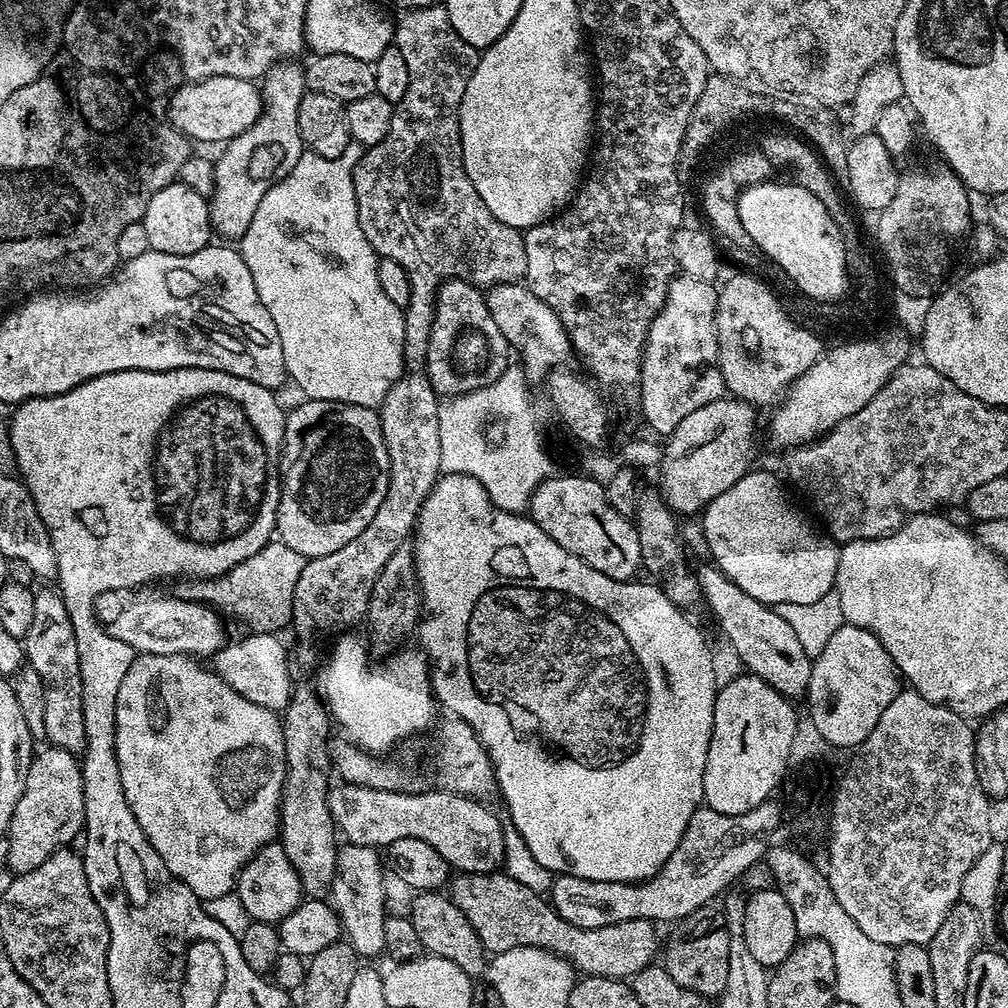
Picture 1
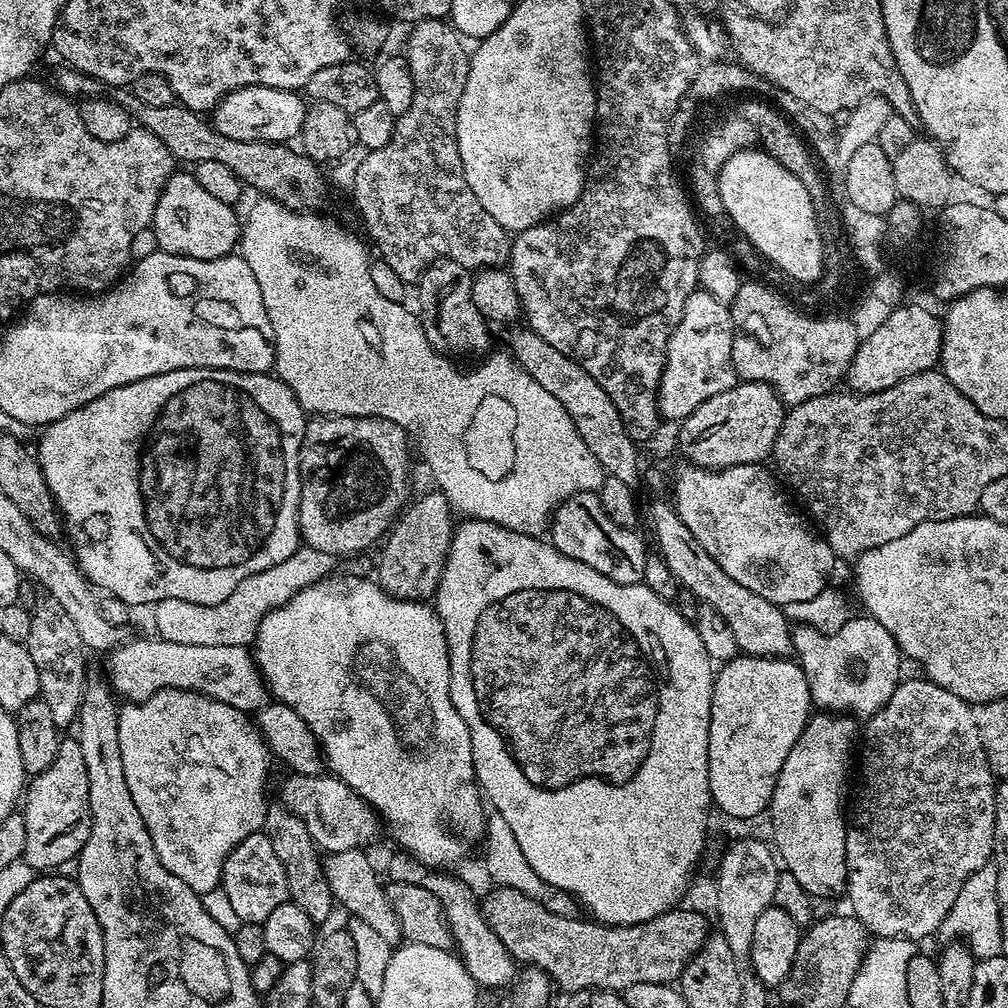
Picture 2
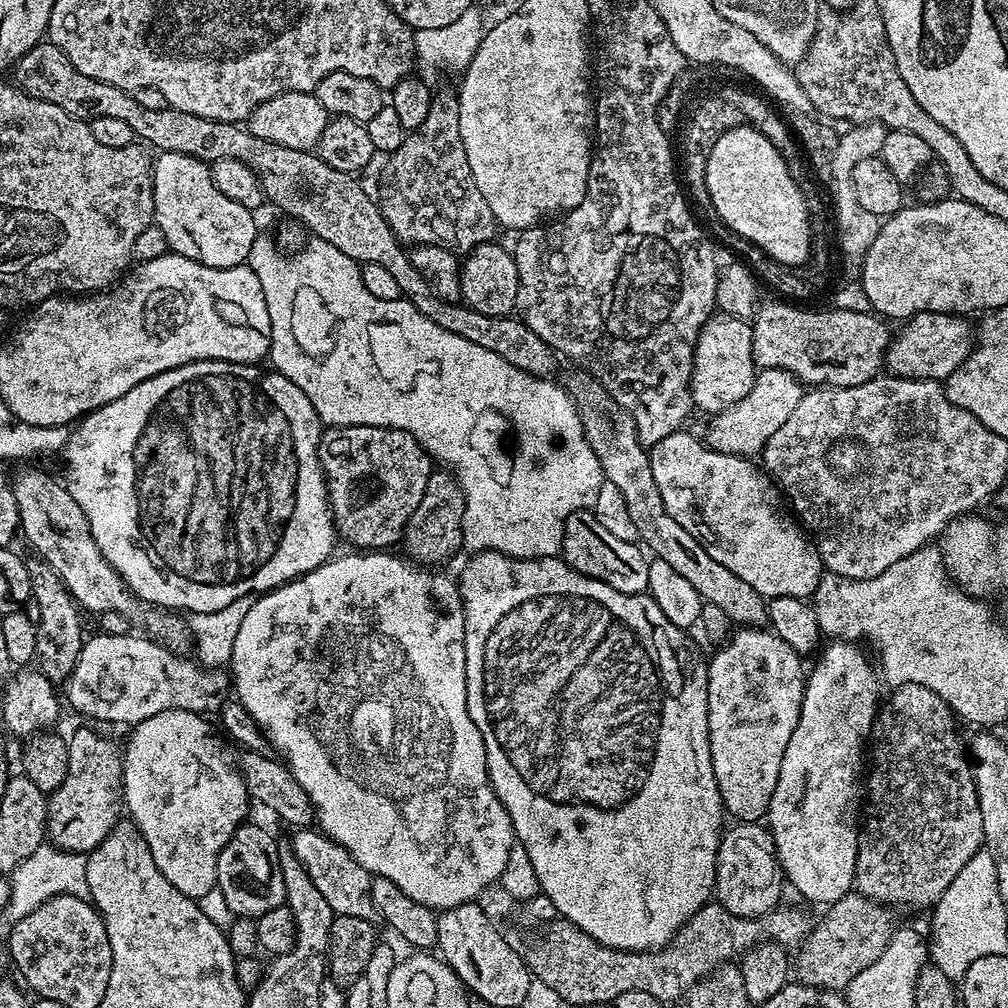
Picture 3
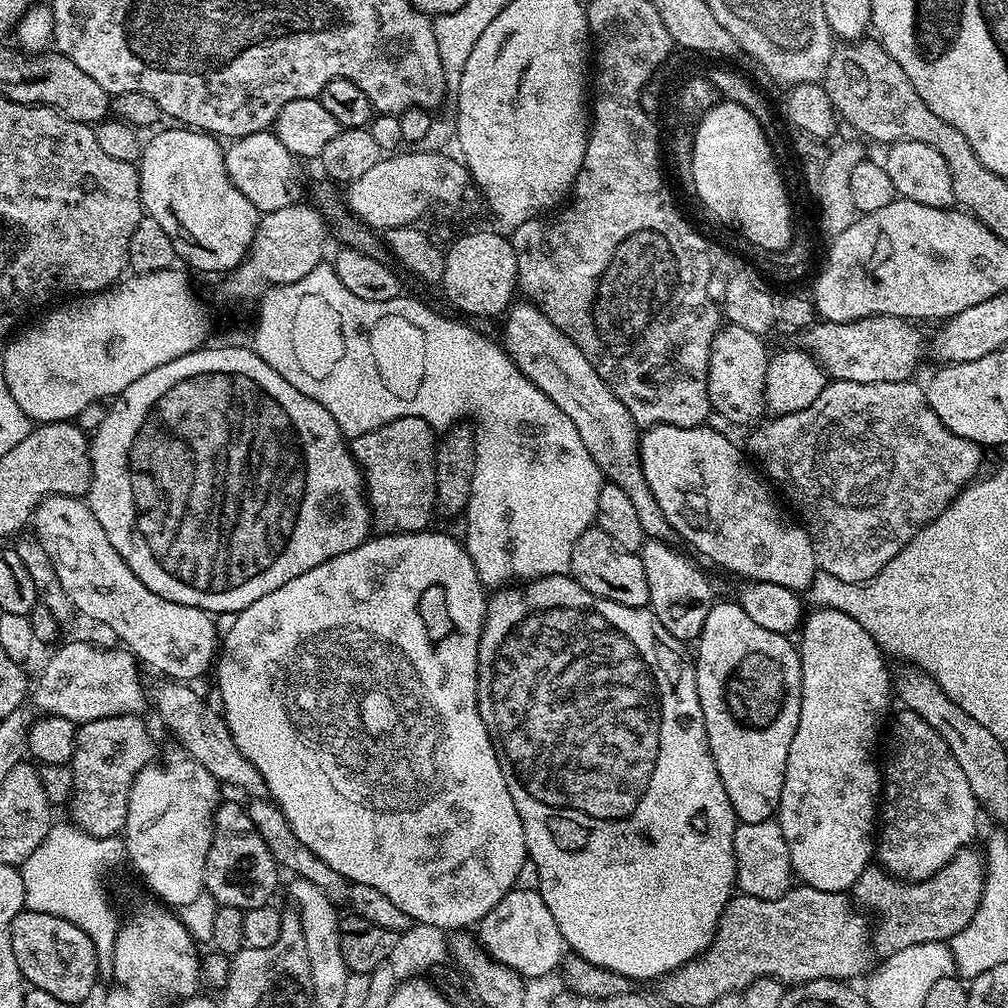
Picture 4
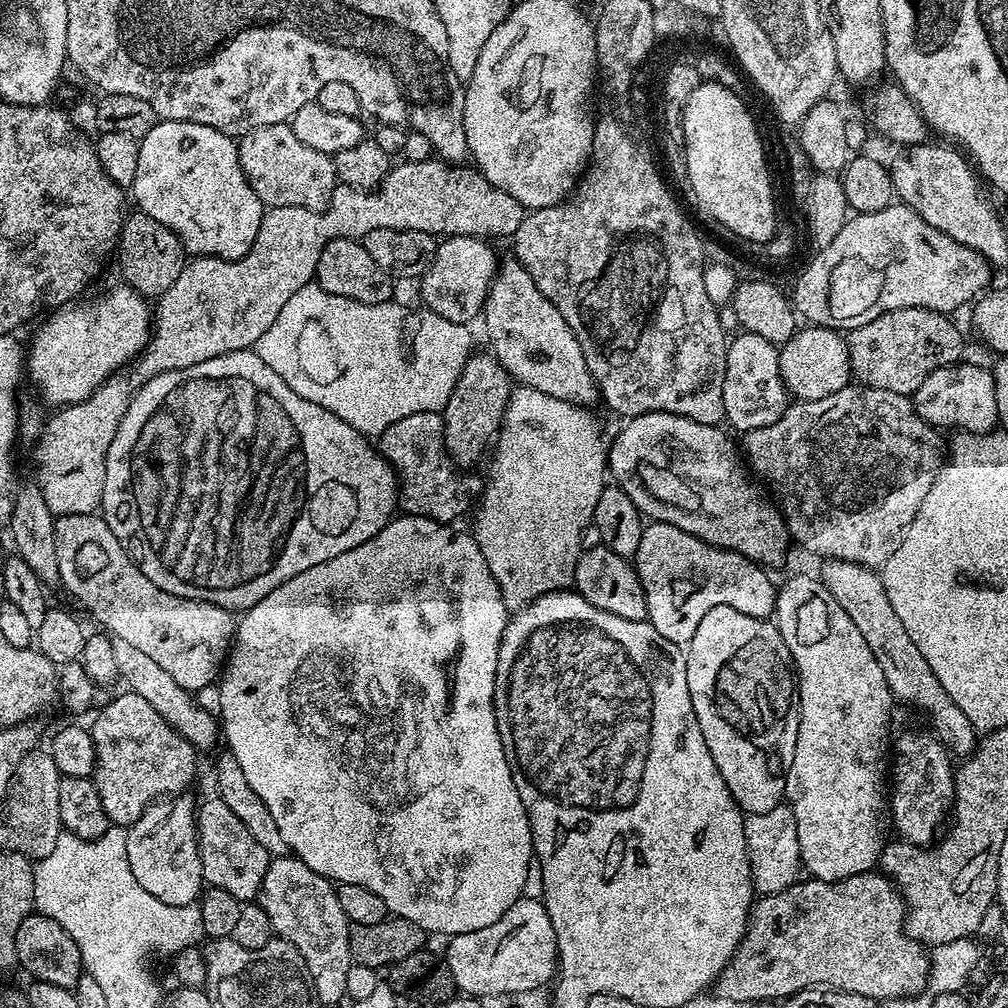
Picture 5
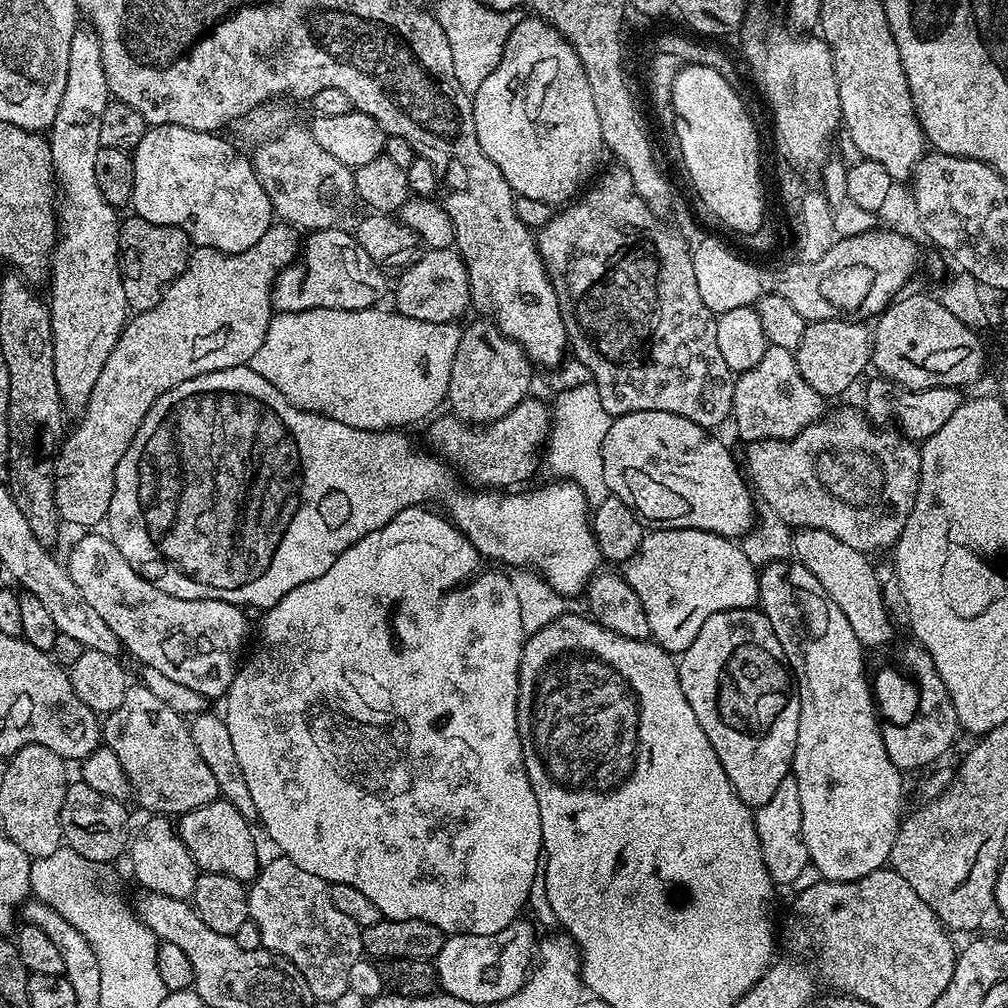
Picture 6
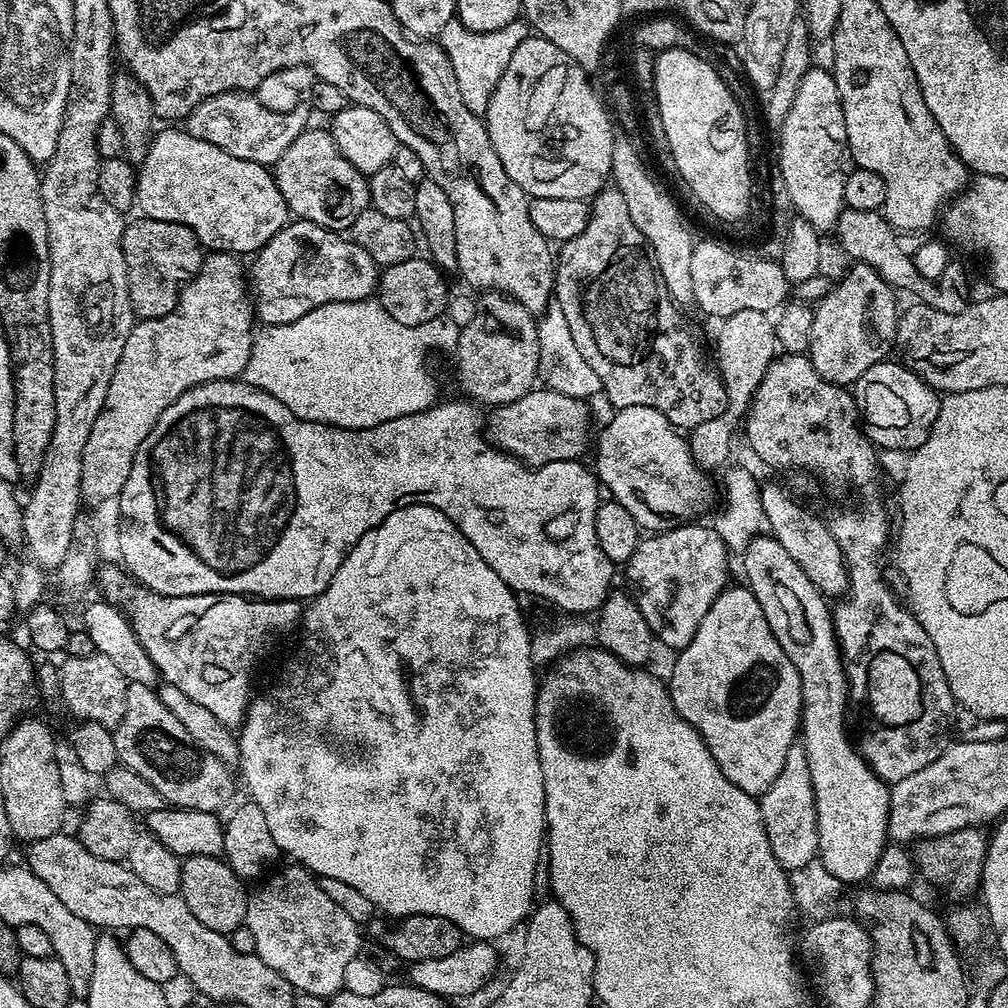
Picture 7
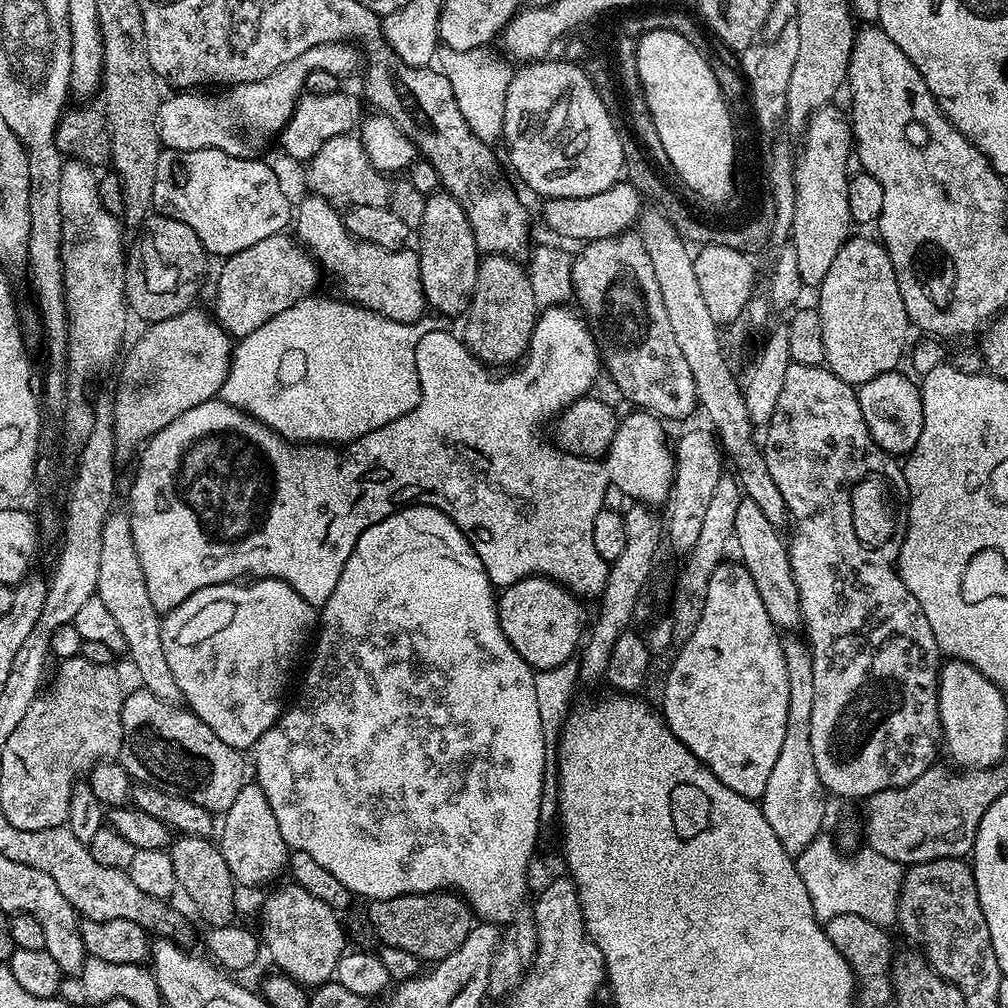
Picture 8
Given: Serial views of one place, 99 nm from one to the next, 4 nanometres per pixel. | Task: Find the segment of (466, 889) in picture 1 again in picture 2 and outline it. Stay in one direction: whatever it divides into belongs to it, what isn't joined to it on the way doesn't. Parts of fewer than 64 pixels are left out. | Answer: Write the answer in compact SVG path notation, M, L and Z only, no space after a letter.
M493 887L488 897L483 897L484 917L498 934L502 946L512 955L512 959L524 966L538 968L548 976L558 989L565 988L565 993L581 992L587 988L601 988L604 992L623 993L626 986L638 982L672 984L679 981L685 966L694 958L696 951L704 945L710 935L708 920L692 908L677 906L671 912L664 912L658 918L650 918L644 924L602 924L591 918L578 920L575 915L563 916L551 913L540 904L539 899L528 897L519 890Z

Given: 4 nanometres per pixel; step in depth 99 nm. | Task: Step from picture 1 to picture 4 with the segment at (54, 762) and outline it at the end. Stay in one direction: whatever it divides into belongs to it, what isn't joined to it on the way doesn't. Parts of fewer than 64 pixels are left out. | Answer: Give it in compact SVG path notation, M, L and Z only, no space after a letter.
M139 715L111 716L86 722L76 729L76 746L70 761L73 772L73 792L70 799L72 806L71 823L91 836L120 836L124 831L126 814L130 806L130 790L134 778L147 764L153 763L156 744L152 741L152 732L140 721Z

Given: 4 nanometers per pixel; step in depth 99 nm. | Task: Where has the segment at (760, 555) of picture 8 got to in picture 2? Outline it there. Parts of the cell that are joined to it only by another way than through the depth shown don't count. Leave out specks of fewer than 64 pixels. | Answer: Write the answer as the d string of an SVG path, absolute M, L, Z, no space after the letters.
M821 711L808 717L808 725L802 730L798 742L786 754L782 770L776 779L774 794L770 805L772 812L772 840L775 855L782 868L794 874L802 890L812 898L818 896L845 895L848 886L846 870L846 804L844 808L844 791L848 788L848 771L854 768L854 748L852 752L852 735L857 735L858 724L851 715L833 714Z

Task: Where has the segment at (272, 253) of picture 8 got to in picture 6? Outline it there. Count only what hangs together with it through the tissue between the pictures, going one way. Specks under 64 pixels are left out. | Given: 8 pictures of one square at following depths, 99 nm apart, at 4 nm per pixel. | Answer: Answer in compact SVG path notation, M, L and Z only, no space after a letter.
M340 226L330 228L318 228L307 233L303 241L300 254L296 261L286 265L276 276L276 282L272 285L272 307L277 313L301 312L314 308L325 308L326 310L362 310L363 308L374 308L381 303L384 291L389 291L390 280L386 277L385 269L380 268L358 246L355 235L351 231L343 232Z

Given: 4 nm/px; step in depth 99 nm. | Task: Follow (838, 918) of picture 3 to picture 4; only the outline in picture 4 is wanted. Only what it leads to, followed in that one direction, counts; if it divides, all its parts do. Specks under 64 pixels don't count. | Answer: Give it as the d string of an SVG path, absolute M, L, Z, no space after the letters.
M976 846L962 849L938 874L925 880L901 880L891 876L879 863L869 864L854 882L850 896L861 909L876 911L872 928L872 950L883 958L922 942L948 942L970 923L983 896L985 853Z

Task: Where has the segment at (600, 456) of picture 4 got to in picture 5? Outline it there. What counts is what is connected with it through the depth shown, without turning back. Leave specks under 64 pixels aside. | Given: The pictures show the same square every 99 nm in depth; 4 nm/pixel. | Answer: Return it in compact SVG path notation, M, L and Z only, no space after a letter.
M514 258L497 267L484 303L483 320L491 355L517 385L542 390L542 394L550 394L550 398L562 398L571 404L597 403L596 380L590 374L590 366L586 366L574 330L566 326L566 318L558 314L558 306L534 286L534 278L530 278Z

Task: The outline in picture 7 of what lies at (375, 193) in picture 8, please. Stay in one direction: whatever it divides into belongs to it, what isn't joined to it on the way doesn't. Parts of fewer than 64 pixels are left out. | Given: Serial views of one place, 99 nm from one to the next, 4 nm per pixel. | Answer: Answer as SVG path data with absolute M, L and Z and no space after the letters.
M315 126L305 128L275 164L274 175L278 190L282 190L282 198L295 219L309 220L343 233L351 229L354 218L358 218L362 210L370 207L368 177L342 158L331 131L324 129L323 132Z

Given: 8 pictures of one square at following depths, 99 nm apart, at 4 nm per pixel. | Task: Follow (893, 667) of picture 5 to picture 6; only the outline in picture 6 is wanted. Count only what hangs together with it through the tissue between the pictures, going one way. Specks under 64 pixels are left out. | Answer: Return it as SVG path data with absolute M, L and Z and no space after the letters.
M817 528L799 529L792 537L792 551L799 564L806 566L806 570L822 582L822 590L826 590L830 602L846 614L850 630L854 630L858 642L865 649L880 648L891 638L892 620L884 605L884 592L880 589L876 568L865 553L854 550L854 546L846 546L846 542L834 538L834 534L826 534L826 530Z

